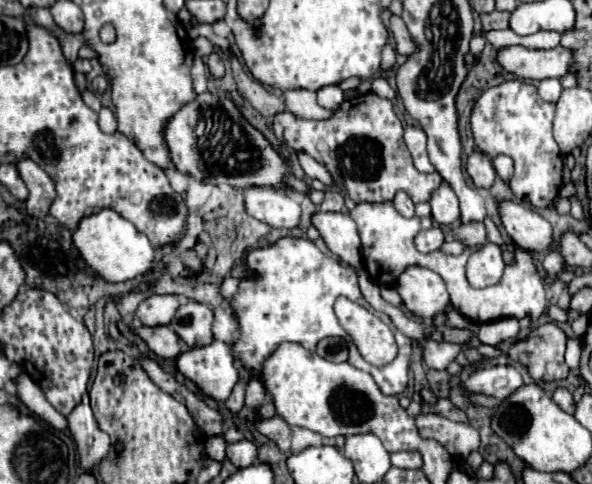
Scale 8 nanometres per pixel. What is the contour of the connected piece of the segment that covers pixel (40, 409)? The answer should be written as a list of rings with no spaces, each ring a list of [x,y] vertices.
[[[20,373],[16,379],[16,393],[20,397],[20,401],[40,419],[44,419],[46,423],[50,423],[54,429],[66,429],[66,417],[60,415],[50,403],[48,399],[44,399],[44,393],[40,391],[40,387],[36,387],[36,383],[32,383],[32,379],[26,373]]]

